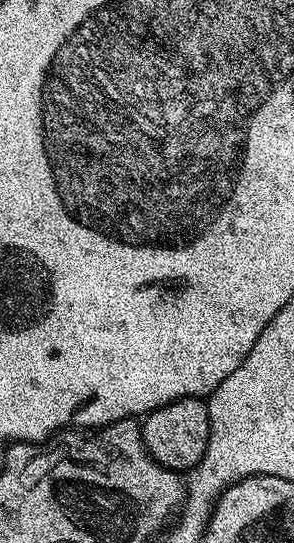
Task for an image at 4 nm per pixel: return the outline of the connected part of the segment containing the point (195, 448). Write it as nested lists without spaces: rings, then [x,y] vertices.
[[[202,397],[178,399],[150,412],[141,420],[140,426],[146,451],[156,462],[169,471],[189,473],[204,457],[204,449],[208,449],[210,408],[207,400]]]

